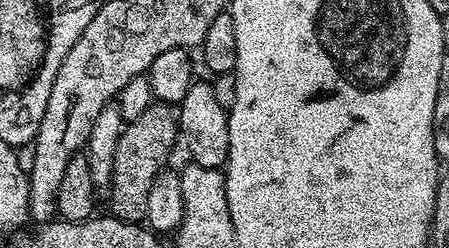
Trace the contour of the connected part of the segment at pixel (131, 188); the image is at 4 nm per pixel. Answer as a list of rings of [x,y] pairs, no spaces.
[[[152,102],[149,110],[141,114],[141,118],[130,121],[124,127],[117,142],[117,154],[113,154],[113,182],[109,193],[110,215],[130,224],[146,221],[149,186],[153,186],[153,178],[157,178],[157,174],[168,167],[167,159],[171,156],[171,147],[177,144],[178,136],[176,109],[172,105],[158,102]]]

